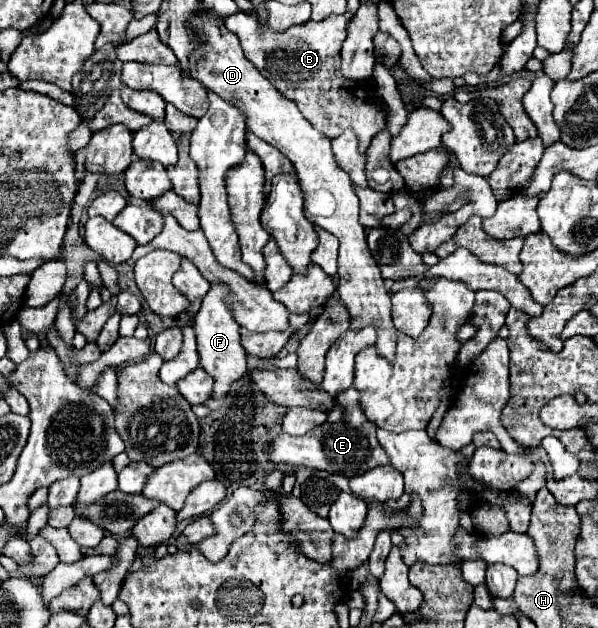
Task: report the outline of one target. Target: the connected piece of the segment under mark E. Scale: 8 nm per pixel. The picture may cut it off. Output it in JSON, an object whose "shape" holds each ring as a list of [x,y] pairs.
{"shape":[[[350,386],[348,390],[338,392],[338,406],[328,412],[328,420],[304,436],[290,436],[280,432],[266,446],[266,454],[272,462],[286,462],[292,466],[308,466],[316,470],[326,470],[332,474],[342,474],[346,478],[360,476],[378,464],[390,464],[386,452],[376,440],[376,424],[368,420],[360,406],[360,392]]]}

